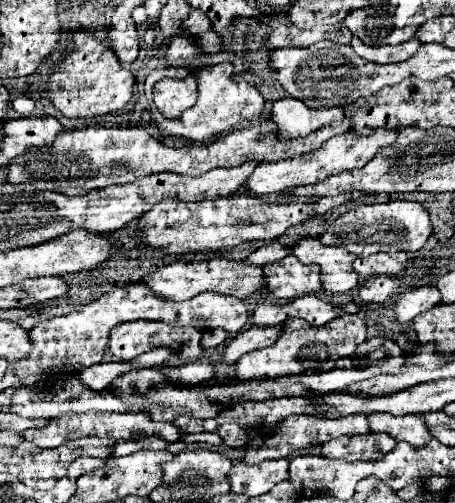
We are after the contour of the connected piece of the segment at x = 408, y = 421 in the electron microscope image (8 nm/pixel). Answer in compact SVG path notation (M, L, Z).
M371 414L369 426L373 432L387 432L397 440L409 442L411 446L425 446L433 438L431 432L427 430L423 414L405 414L405 416Z

